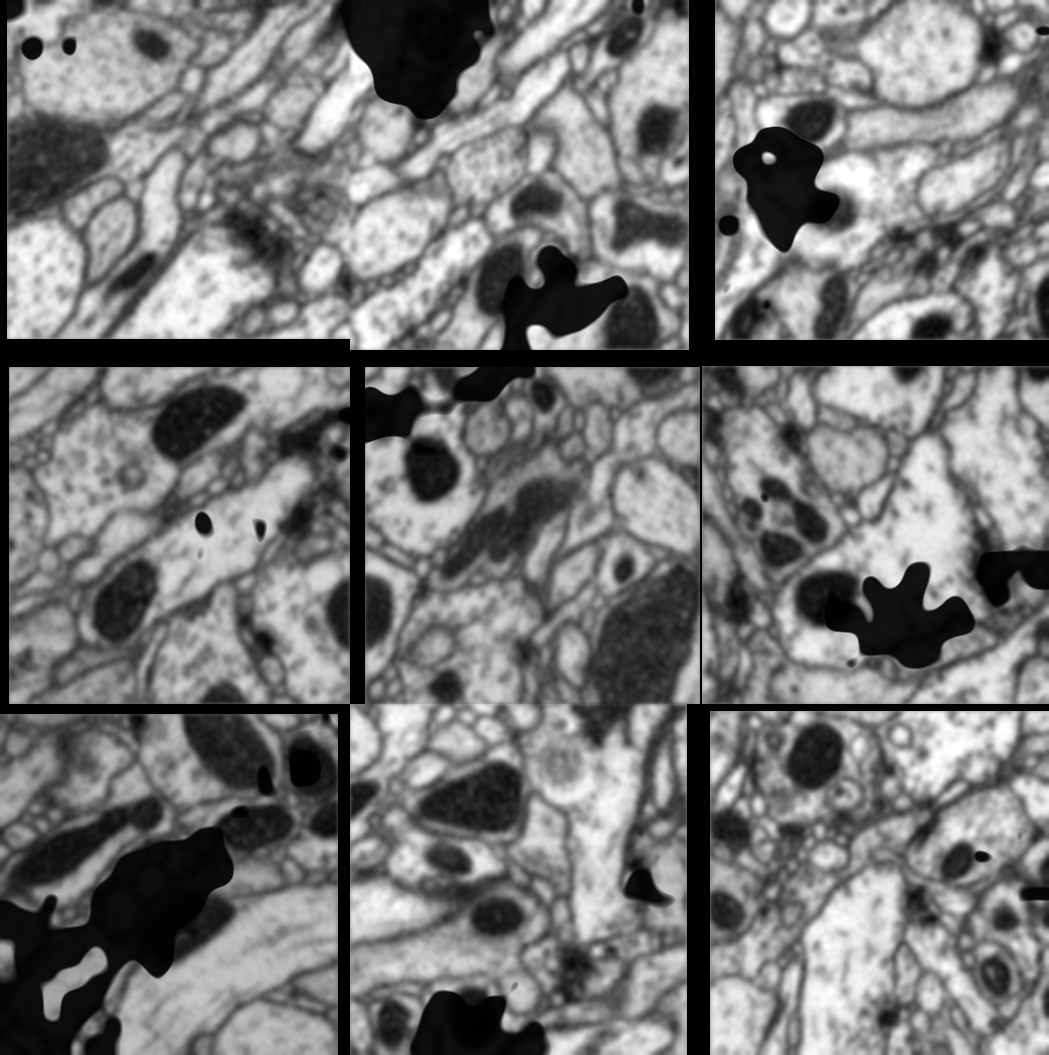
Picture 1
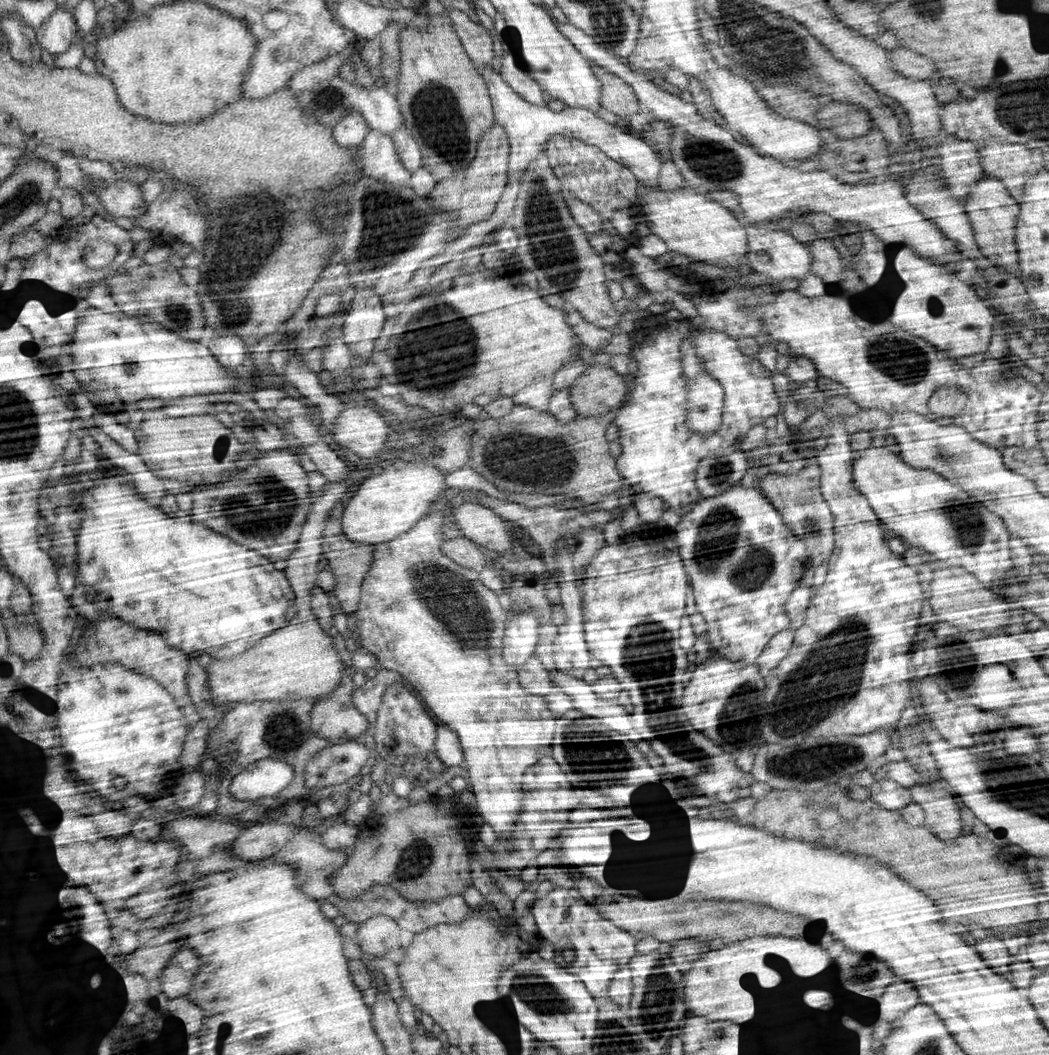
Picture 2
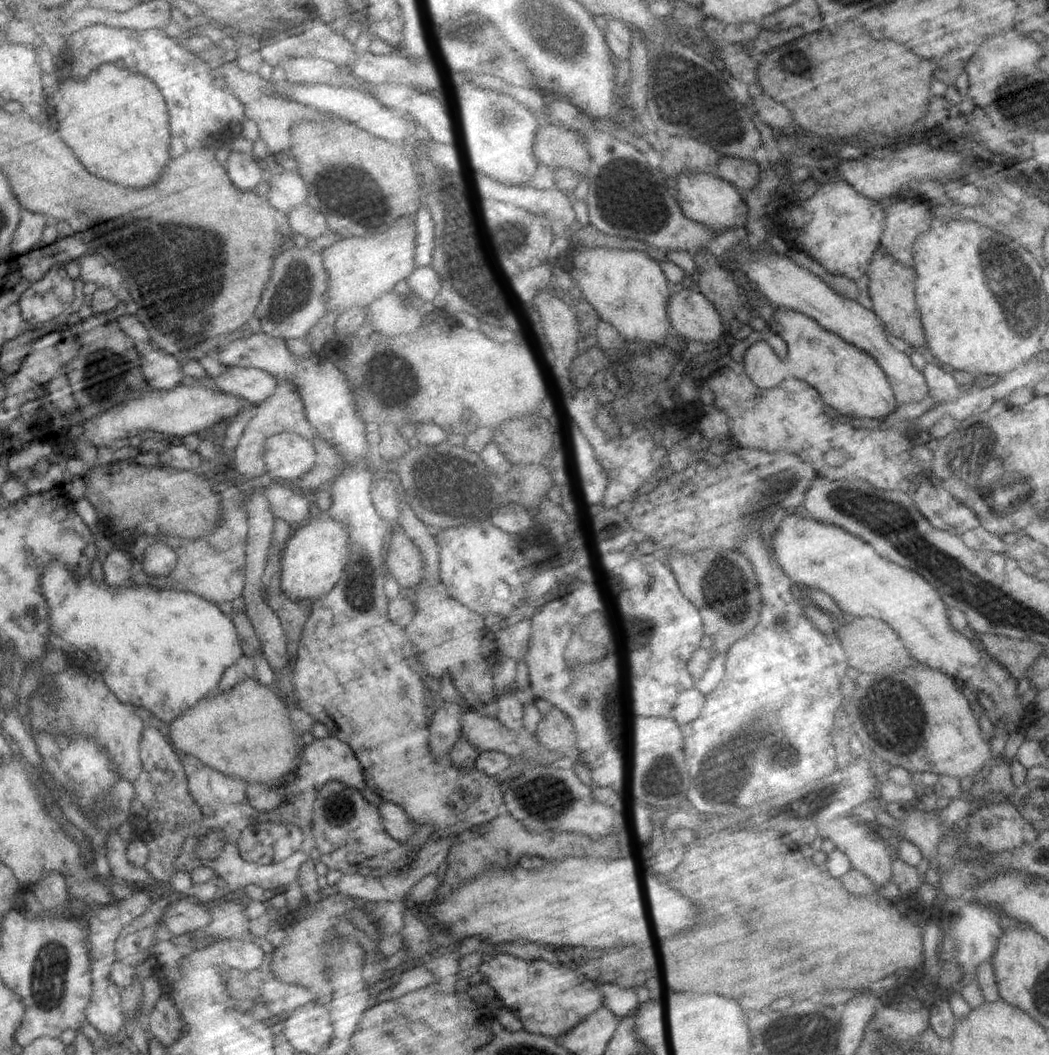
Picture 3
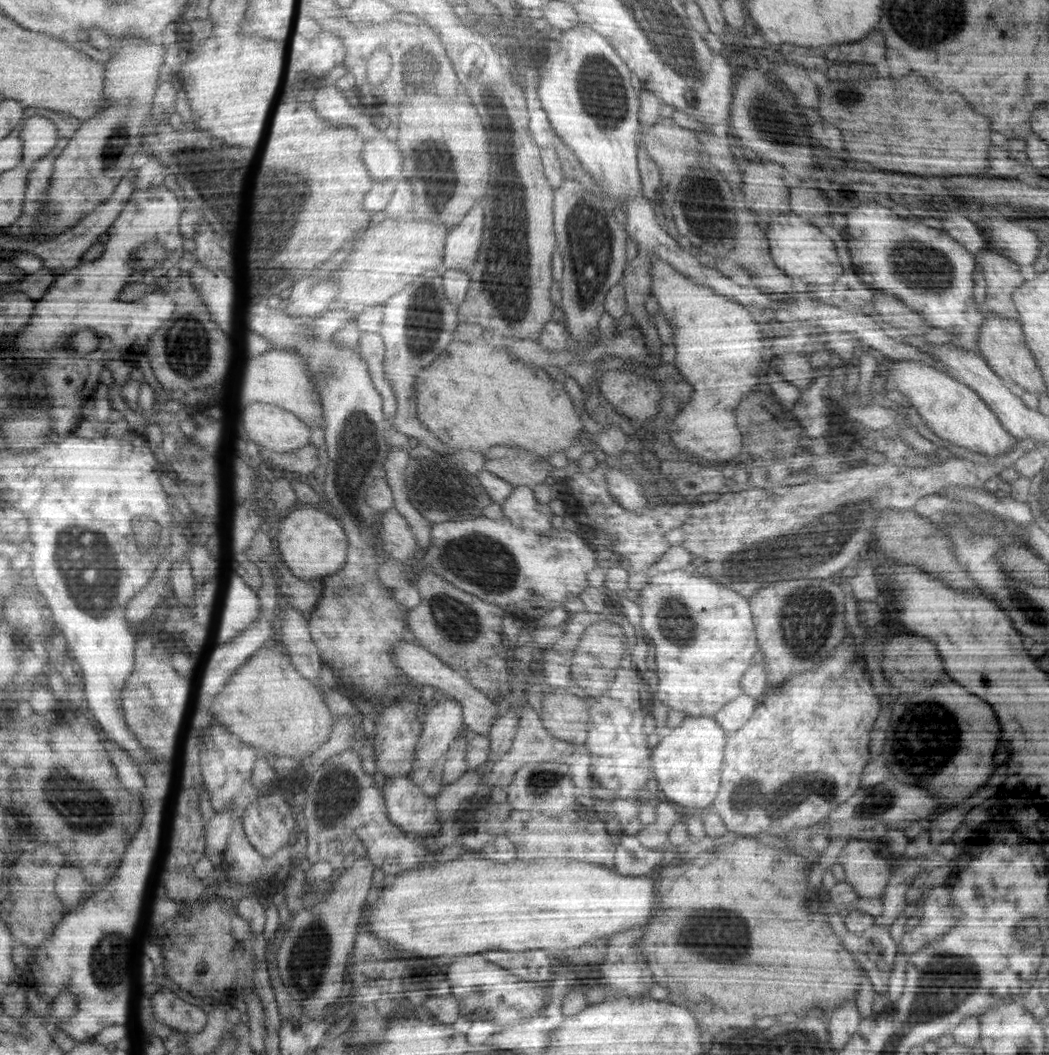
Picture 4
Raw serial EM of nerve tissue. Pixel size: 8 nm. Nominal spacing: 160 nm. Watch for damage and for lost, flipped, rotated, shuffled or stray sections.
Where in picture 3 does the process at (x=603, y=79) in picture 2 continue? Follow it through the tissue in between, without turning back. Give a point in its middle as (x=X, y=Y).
(x=558, y=147)

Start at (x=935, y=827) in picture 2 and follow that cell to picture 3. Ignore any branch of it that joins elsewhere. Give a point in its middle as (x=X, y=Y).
(x=867, y=854)

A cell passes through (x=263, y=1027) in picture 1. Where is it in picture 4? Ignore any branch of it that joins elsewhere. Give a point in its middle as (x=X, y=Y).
(x=634, y=1040)

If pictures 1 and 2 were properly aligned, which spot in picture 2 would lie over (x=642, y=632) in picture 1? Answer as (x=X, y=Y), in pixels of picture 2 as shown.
(x=456, y=595)

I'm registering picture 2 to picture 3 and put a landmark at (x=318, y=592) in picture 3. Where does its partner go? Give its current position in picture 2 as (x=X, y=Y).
(x=373, y=550)

